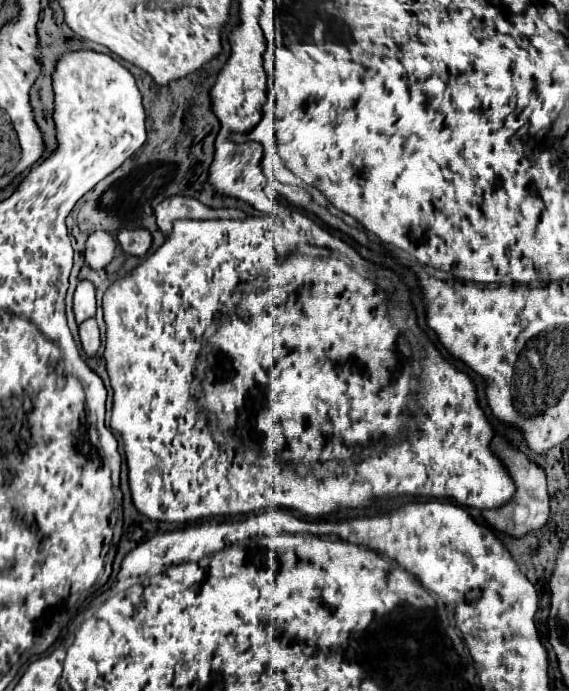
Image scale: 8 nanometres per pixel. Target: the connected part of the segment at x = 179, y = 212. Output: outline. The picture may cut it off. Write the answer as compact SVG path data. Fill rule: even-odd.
M169 196L155 206L157 224L167 236L179 218L245 218L239 208L211 208L193 196Z

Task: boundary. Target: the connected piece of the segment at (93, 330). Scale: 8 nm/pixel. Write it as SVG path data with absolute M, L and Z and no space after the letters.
M87 318L87 322L79 324L79 338L81 338L81 346L87 352L87 356L93 356L101 344L95 318Z

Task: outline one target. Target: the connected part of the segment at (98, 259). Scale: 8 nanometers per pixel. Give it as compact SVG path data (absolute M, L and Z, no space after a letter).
M97 230L87 240L85 260L87 260L87 264L91 268L99 270L99 268L105 268L113 260L115 250L117 250L115 236L111 232L107 232L107 230Z

